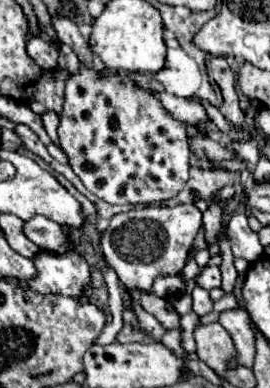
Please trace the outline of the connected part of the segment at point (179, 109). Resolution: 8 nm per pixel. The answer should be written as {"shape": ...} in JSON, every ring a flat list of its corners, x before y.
{"shape":[[157,93,157,95,159,95,159,99,163,99,163,107,167,107,167,111,171,111,171,115,175,115,175,119,183,119,189,125,197,125,207,119,207,113,197,103,197,97,183,99,183,97,169,95,169,93]]}

